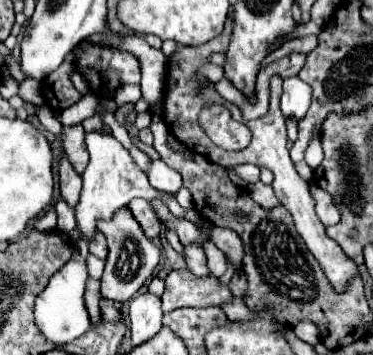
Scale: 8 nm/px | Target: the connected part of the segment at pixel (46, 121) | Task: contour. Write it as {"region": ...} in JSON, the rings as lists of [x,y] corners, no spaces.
{"region":[[[43,104],[42,106],[37,106],[36,116],[45,130],[55,135],[60,135],[62,133],[63,126],[57,120],[55,112],[49,107],[49,105]]]}

